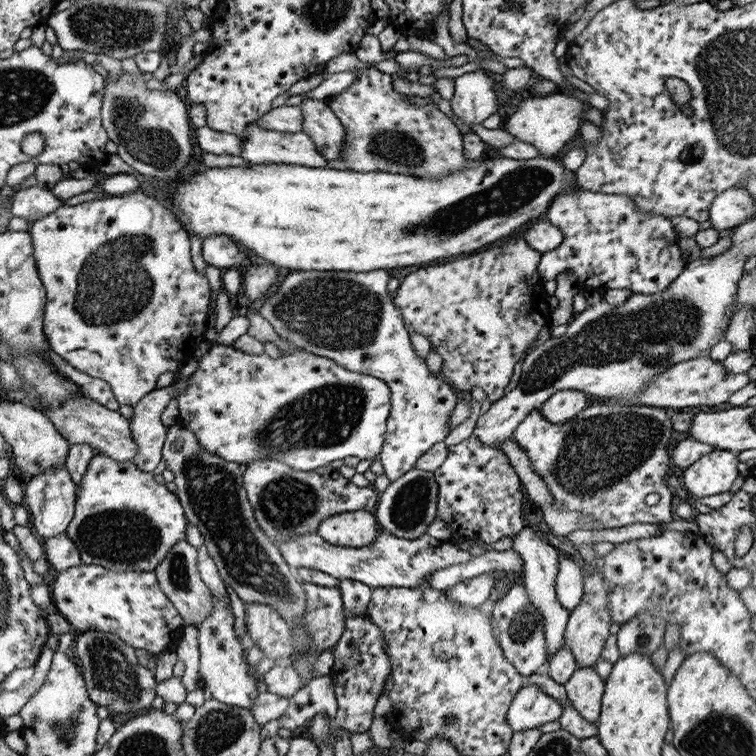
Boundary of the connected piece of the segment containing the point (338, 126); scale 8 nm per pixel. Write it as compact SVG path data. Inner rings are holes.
M304 99L298 108L304 117L301 131L312 139L316 150L327 162L340 162L343 151L341 144L345 141L345 128L340 119L325 101Z

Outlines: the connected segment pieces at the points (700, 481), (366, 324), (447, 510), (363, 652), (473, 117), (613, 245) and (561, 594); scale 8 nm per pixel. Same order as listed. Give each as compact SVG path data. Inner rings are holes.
M716 449L683 469L679 475L682 488L698 499L728 492L739 475L738 463L737 454Z
M378 269L361 273L349 273L346 271L318 272L316 270L312 270L312 272L310 272L310 270L306 270L306 272L290 272L290 274L284 274L284 277L282 277L278 285L272 290L271 296L255 308L256 313L272 325L278 336L284 341L292 343L295 348L306 350L308 354L316 354L332 359L333 361L336 361L336 364L340 364L340 366L344 366L346 370L356 372L356 374L368 374L374 376L374 378L380 378L380 381L384 382L384 384L390 388L391 411L387 420L387 431L384 445L377 458L385 468L384 475L386 475L391 482L394 482L397 478L404 476L406 472L415 468L416 461L423 453L426 453L426 451L430 450L430 448L438 444L438 442L443 442L444 439L446 439L451 431L451 428L449 427L450 415L461 400L458 397L456 390L452 390L452 386L442 378L441 374L430 374L430 370L428 370L428 366L426 366L426 361L412 350L408 330L406 330L404 322L402 322L402 314L400 314L400 310L398 310L398 307L394 306L394 302L392 302L393 293L388 291L388 282L390 282L390 278L395 276L395 274L396 271L391 269Z
M474 434L461 444L448 447L445 461L433 473L439 486L437 518L444 520L451 529L452 541L463 538L474 542L482 541L490 545L499 542L505 536L513 540L524 526L524 520L522 520L525 493L523 482L504 452L496 447L482 445L480 439L476 439Z
M367 614L346 618L344 632L334 646L334 664L329 672L335 684L337 716L330 717L328 725L332 731L340 727L351 733L366 732L372 724L376 701L391 672L391 662L383 650L382 631Z
M482 69L455 78L451 110L466 126L482 124L497 113L496 80Z
M574 185L571 189L564 189L563 191L560 191L553 198L553 201L545 214L545 218L561 230L564 240L558 248L541 253L541 259L537 266L540 276L544 281L554 280L558 274L562 274L562 272L570 270L570 272L574 272L576 275L576 289L578 289L582 294L604 294L607 290L612 290L612 288L627 288L632 293L656 294L664 289L668 289L674 280L680 276L680 273L688 266L688 261L682 257L682 252L678 245L680 237L678 236L676 229L674 229L671 219L664 218L660 215L653 215L652 213L643 213L642 211L636 210L636 208L637 204L632 199L621 194L604 194L585 191L578 185Z
M563 553L558 562L556 594L560 604L570 612L580 604L584 594L582 564Z

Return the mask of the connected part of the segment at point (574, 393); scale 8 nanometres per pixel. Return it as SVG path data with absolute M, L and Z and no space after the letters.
M578 390L554 392L541 406L543 417L554 424L562 424L569 418L574 418L586 408L586 393Z

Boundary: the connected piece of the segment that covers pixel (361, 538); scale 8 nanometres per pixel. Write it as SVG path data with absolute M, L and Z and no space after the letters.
M365 510L333 514L317 528L317 533L326 542L353 549L370 545L380 532L374 513Z

